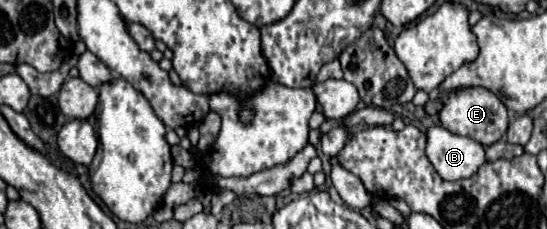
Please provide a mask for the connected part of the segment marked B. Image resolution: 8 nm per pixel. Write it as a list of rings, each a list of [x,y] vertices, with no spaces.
[[[442,125],[428,129],[426,155],[438,175],[446,181],[472,177],[486,163],[484,147],[478,141],[454,135]]]

